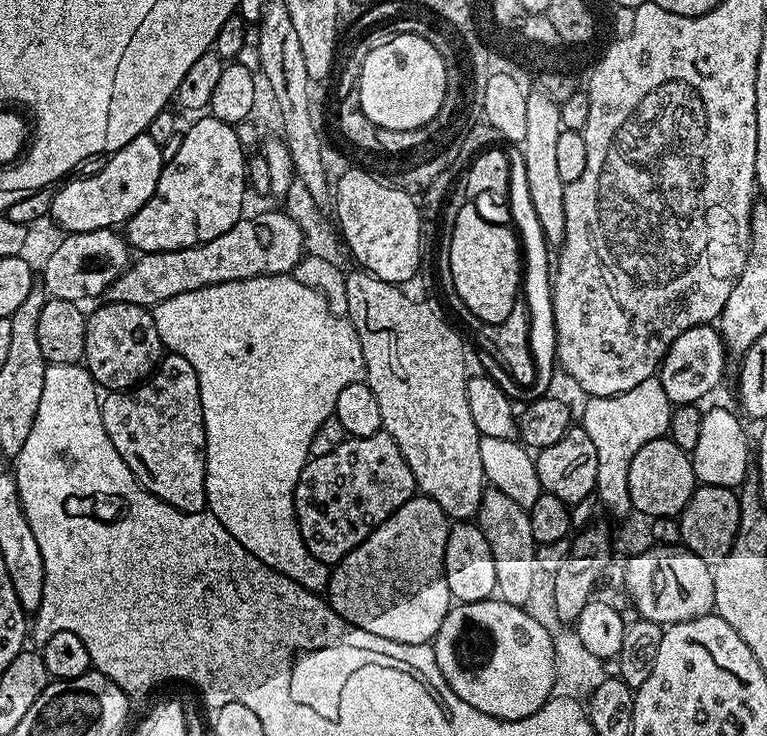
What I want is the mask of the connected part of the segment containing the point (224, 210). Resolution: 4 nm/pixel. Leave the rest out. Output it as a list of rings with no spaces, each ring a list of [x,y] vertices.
[[[211,114],[201,115],[193,120],[196,121],[184,132],[178,154],[172,162],[165,164],[154,194],[148,199],[146,206],[138,210],[138,214],[128,219],[126,239],[135,251],[137,248],[137,253],[195,248],[197,244],[218,238],[218,234],[226,234],[230,226],[242,219],[243,212],[240,211],[244,208],[244,188],[246,192],[246,149],[240,144],[233,125],[222,122]]]

